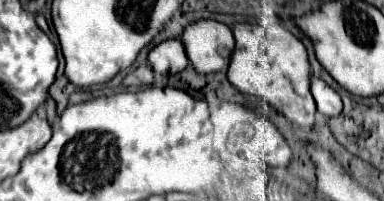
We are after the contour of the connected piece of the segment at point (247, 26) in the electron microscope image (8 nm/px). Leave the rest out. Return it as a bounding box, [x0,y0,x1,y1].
[228,23,316,129]

